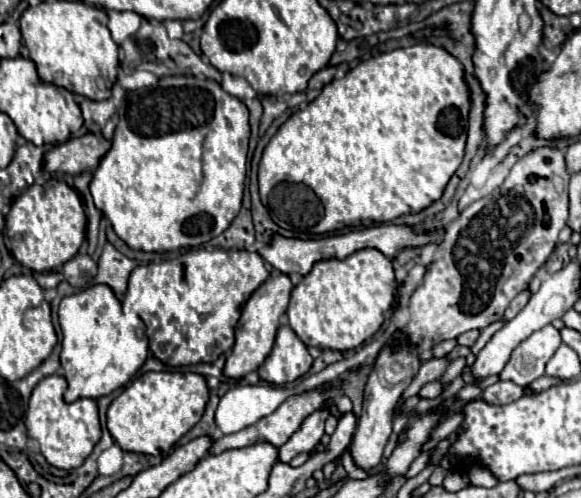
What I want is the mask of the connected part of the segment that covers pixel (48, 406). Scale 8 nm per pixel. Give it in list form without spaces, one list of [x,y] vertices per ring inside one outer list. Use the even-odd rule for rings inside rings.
[[[61,375],[45,377],[29,399],[27,407],[27,435],[39,443],[41,455],[49,465],[57,469],[75,469],[79,467],[93,451],[95,443],[101,439],[101,425],[97,415],[95,399],[77,399],[75,403],[63,401],[63,391],[67,389],[67,381]]]

